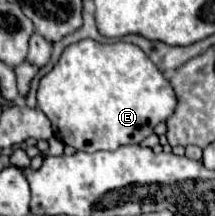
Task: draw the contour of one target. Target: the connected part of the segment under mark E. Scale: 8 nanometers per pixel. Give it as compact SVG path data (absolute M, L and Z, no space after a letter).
M81 40L67 46L55 68L41 78L37 104L49 116L53 132L63 144L97 152L115 150L123 144L141 144L159 122L173 114L177 96L163 72L139 46Z

